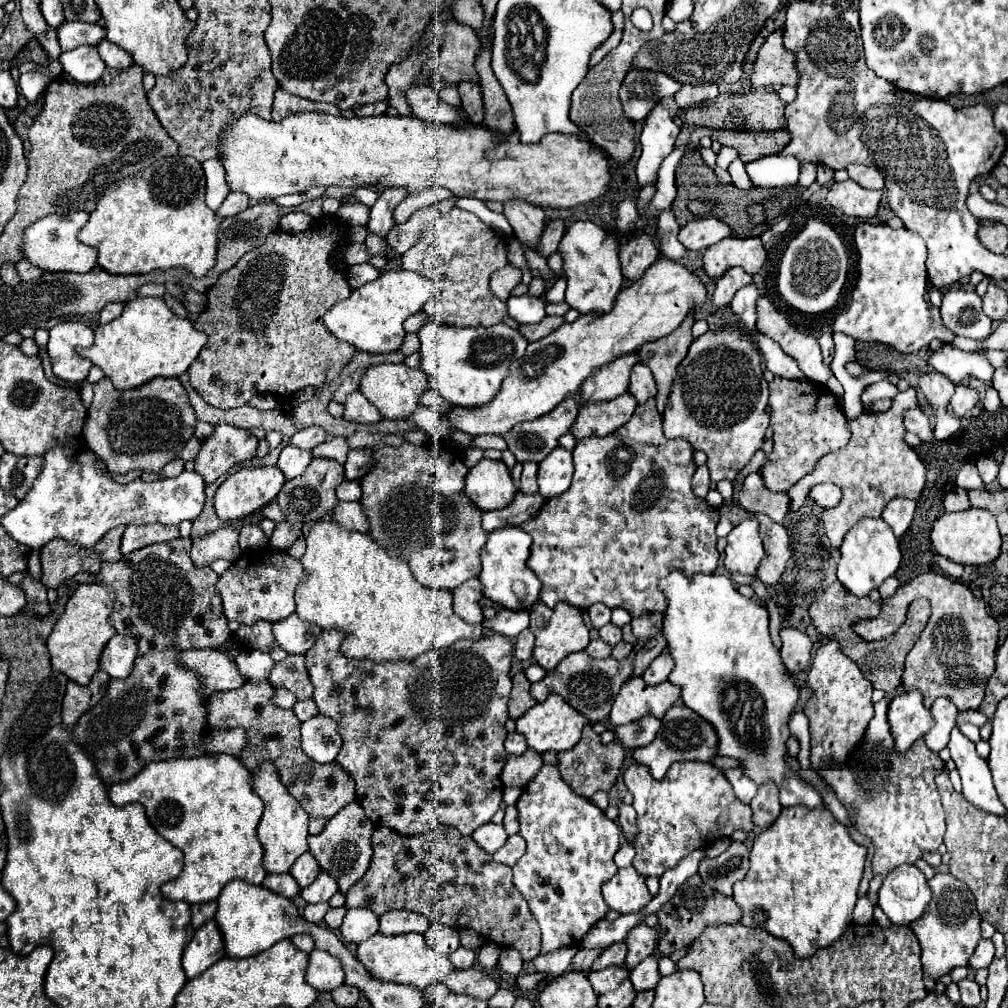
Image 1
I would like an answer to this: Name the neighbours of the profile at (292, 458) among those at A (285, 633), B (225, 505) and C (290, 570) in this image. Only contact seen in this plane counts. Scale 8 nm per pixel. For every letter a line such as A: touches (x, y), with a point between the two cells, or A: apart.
A: apart
B: touches (281, 471)
C: apart

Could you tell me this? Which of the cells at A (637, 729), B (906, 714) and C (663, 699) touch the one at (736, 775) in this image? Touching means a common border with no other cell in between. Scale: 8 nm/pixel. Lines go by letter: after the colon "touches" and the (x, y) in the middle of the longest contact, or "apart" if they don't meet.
A: apart
B: apart
C: apart

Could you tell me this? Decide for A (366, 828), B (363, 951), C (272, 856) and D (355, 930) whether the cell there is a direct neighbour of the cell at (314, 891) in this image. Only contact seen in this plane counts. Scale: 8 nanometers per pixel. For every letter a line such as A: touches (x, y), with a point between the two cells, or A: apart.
A: touches (332, 877)
B: apart
C: apart
D: apart

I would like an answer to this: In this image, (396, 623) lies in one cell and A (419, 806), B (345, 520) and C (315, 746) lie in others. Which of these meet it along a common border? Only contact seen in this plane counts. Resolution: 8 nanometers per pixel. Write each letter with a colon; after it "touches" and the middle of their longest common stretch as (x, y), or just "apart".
A: touches (395, 659)
B: touches (348, 529)
C: apart

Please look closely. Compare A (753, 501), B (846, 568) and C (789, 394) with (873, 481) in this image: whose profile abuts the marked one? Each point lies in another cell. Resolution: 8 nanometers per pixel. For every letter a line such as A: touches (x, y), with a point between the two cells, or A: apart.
A: touches (790, 502)
B: touches (854, 525)
C: touches (825, 453)

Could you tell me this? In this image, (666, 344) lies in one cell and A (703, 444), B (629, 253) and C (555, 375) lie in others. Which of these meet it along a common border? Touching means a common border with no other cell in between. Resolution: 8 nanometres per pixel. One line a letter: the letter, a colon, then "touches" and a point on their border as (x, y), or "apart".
A: touches (676, 376)
B: apart
C: touches (666, 335)

